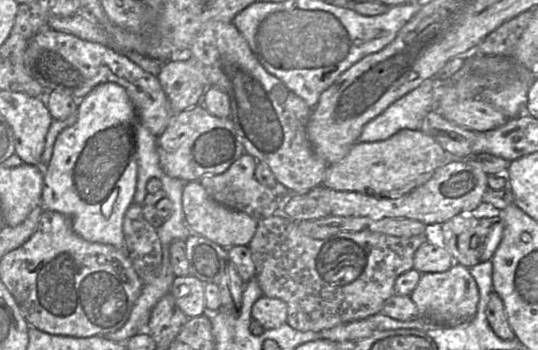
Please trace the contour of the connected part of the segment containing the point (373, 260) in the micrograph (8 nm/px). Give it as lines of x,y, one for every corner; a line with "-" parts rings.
280,212
259,220
248,248
255,265
255,279
262,295
277,298
287,305
287,324
295,330
321,332
337,325
366,319
381,313
384,302
394,295
398,276
413,269
414,254
427,243
425,234
395,237
364,230
338,232
324,239
304,235
293,221

